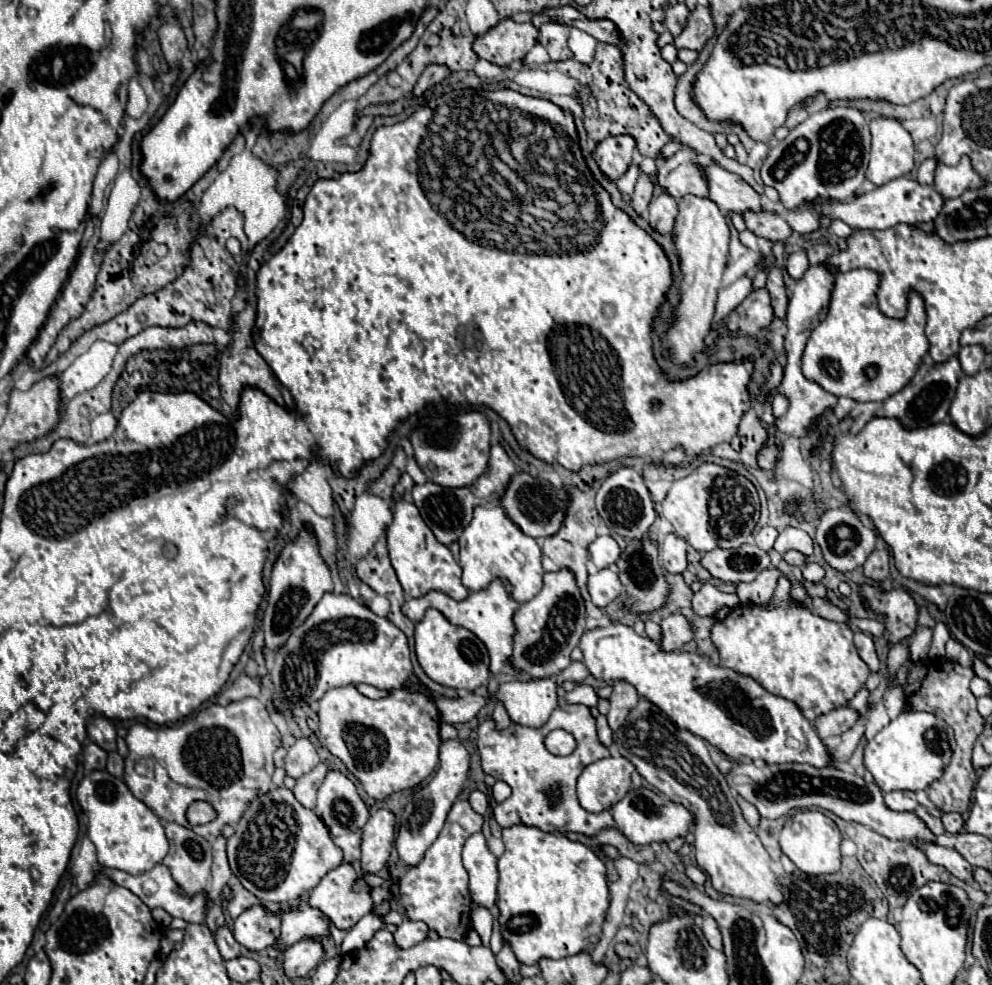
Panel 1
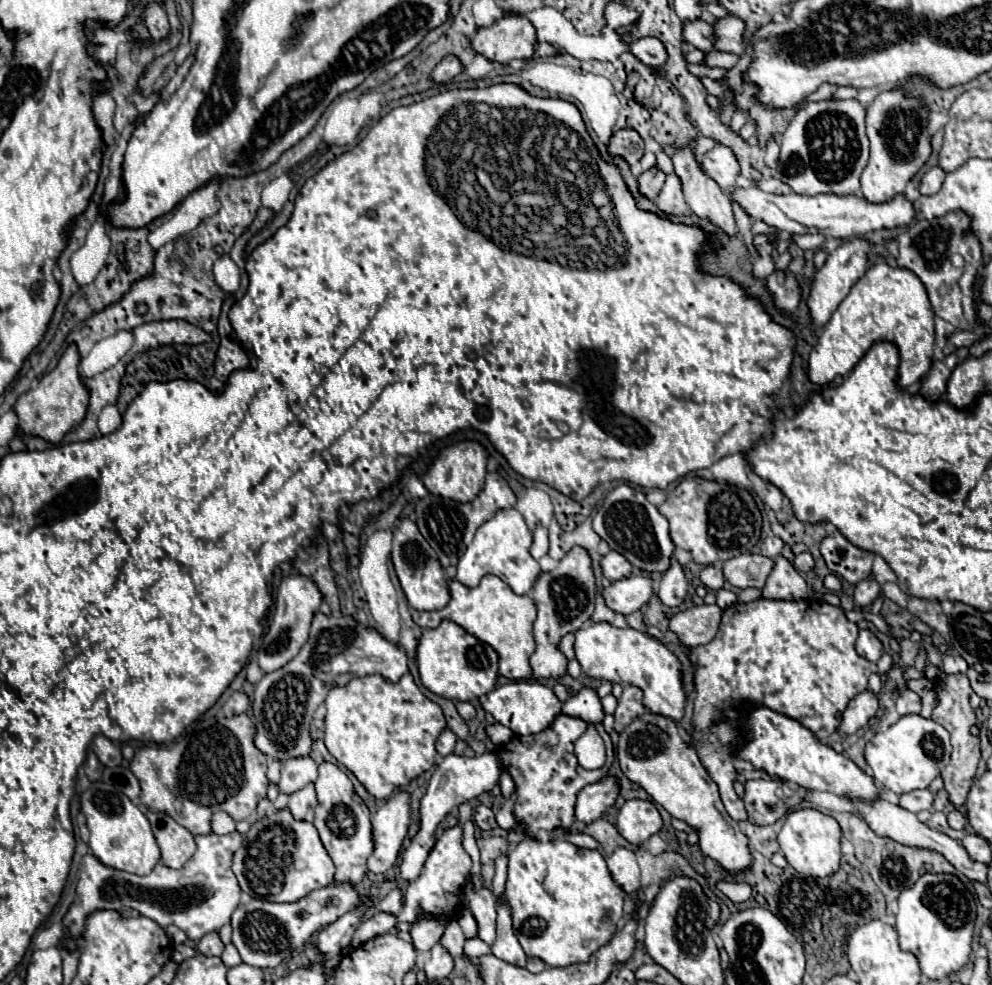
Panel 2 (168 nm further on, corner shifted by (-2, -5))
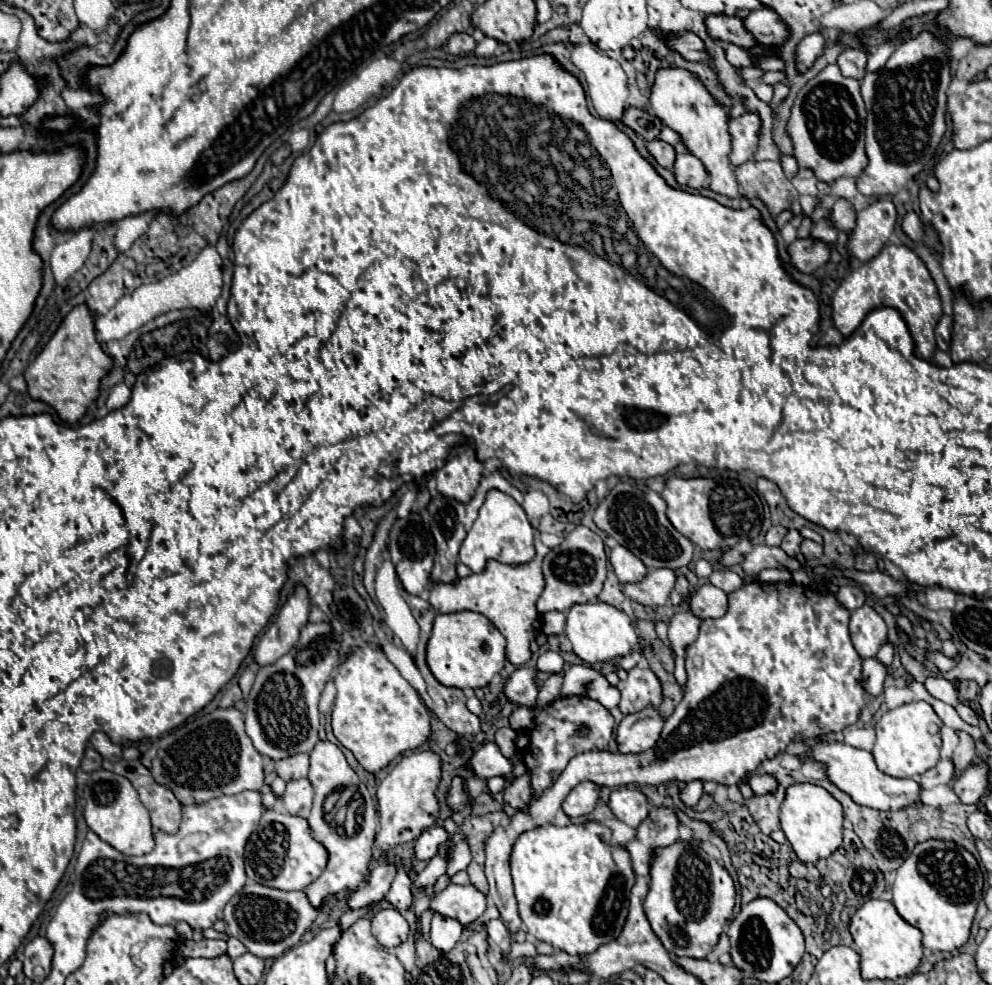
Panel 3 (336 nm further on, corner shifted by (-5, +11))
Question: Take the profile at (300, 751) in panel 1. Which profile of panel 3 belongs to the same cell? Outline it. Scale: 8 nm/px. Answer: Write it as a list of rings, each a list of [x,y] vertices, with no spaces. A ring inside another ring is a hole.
[[[308,754],[288,756],[288,758],[276,762],[276,774],[286,782],[296,780],[296,778],[304,778],[304,776],[308,776],[308,764],[310,764]]]

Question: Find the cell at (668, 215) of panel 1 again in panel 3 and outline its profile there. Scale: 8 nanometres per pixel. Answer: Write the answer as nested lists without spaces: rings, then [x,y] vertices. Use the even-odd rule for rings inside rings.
[[[690,152],[676,156],[676,164],[674,164],[672,172],[674,172],[674,178],[680,186],[692,188],[692,190],[702,188],[704,182],[708,180],[704,164],[696,156],[692,156]]]

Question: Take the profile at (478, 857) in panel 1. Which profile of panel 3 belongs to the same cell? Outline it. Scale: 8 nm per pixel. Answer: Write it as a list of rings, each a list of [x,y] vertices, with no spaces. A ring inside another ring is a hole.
[[[500,918],[488,920],[486,922],[486,930],[488,930],[490,942],[494,942],[502,950],[504,956],[508,956],[508,952],[510,952],[510,936],[508,936],[508,930],[506,930],[504,922]]]

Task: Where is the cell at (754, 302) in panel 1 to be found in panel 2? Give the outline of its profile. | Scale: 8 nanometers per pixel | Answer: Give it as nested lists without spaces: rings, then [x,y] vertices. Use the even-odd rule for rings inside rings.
[[[775,270],[767,278],[767,288],[773,292],[777,308],[785,312],[793,312],[799,306],[799,300],[801,300],[799,282],[787,270]]]

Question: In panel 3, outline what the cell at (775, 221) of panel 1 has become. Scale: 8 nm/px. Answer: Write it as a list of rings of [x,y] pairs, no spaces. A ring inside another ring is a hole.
[[[840,198],[840,200],[836,200],[836,208],[832,208],[832,212],[828,214],[828,218],[836,224],[836,228],[838,230],[842,230],[842,232],[852,232],[852,228],[854,228],[854,218],[856,218],[856,210],[854,210],[854,206],[852,206],[852,202],[848,202],[848,200],[844,200],[844,198]]]

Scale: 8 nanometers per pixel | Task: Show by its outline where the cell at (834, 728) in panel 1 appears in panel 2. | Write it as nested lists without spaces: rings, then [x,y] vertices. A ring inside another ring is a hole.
[[[863,690],[861,694],[857,694],[849,702],[849,706],[847,706],[847,710],[845,710],[843,718],[841,718],[839,732],[841,734],[857,732],[859,728],[863,728],[877,714],[877,710],[879,710],[877,696],[873,692],[869,692],[869,690]]]

